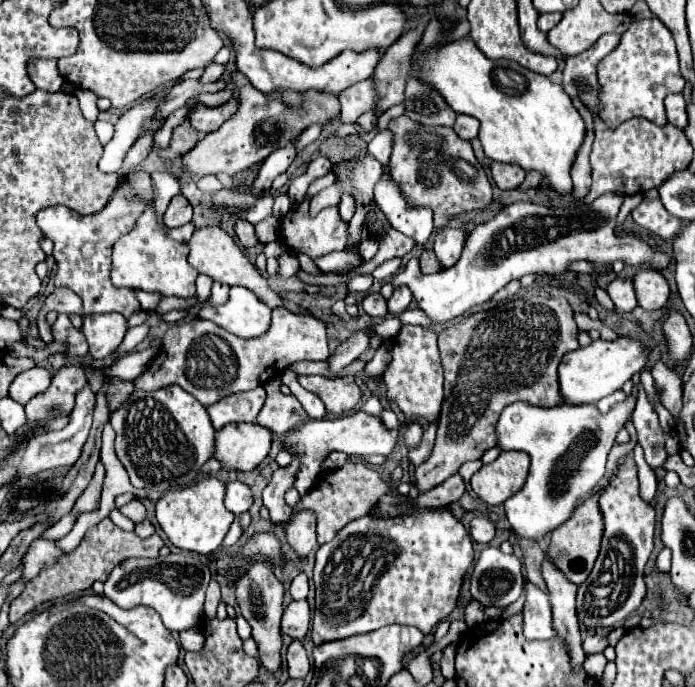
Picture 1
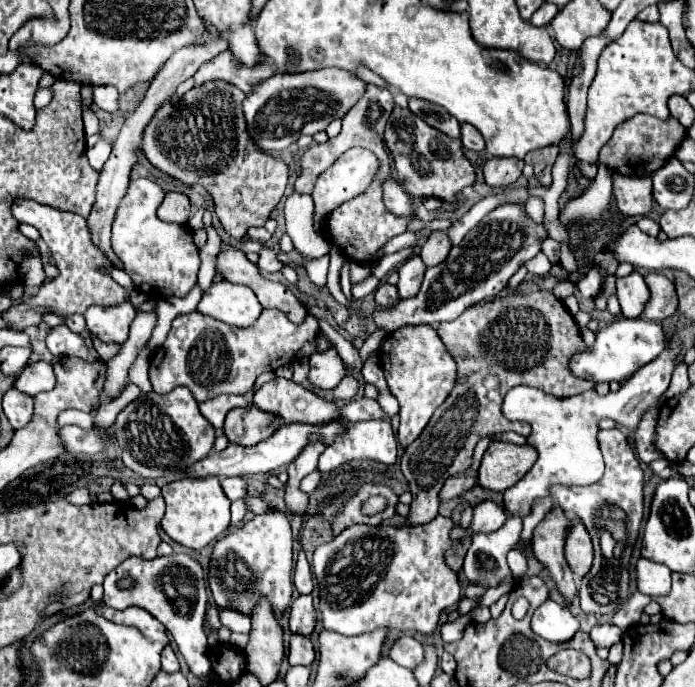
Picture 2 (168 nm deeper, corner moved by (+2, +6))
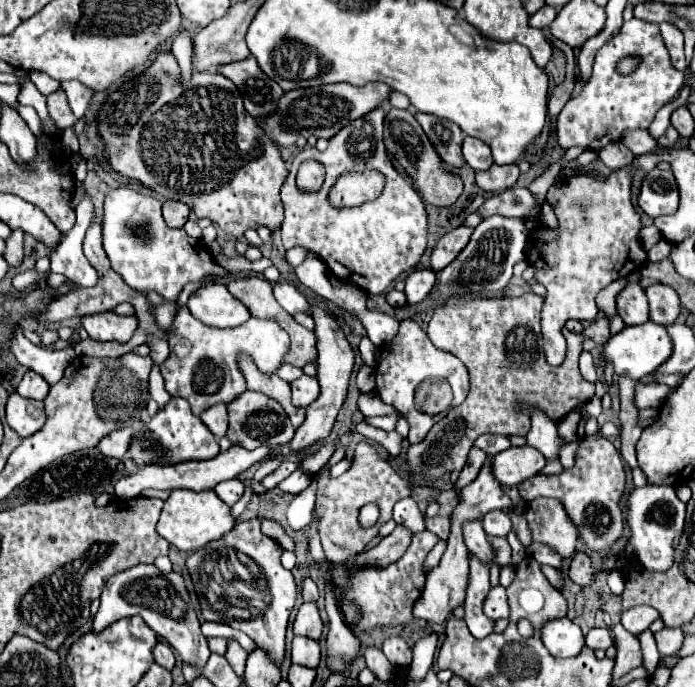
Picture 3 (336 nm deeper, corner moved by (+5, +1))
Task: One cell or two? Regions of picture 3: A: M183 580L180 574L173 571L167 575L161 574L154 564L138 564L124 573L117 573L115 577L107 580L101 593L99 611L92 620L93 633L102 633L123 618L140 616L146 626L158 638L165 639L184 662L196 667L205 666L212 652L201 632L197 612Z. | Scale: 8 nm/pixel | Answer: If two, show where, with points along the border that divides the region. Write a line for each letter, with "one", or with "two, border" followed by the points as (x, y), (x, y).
A: one

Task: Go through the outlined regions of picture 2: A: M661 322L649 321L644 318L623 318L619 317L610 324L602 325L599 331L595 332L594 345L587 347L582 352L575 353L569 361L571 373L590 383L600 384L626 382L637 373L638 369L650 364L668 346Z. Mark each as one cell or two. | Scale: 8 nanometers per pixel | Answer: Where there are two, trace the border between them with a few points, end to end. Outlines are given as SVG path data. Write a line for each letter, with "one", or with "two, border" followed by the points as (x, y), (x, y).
A: one

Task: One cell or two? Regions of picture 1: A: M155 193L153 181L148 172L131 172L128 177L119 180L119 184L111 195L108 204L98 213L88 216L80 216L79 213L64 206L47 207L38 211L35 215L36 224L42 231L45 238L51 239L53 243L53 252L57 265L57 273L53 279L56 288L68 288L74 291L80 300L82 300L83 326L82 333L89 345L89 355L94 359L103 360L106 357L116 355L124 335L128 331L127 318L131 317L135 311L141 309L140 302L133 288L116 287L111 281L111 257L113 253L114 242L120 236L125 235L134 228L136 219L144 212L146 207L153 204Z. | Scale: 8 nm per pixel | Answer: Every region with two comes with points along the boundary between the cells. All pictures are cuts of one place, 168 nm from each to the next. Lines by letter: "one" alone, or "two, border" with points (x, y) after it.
A: two, border (83, 316), (90, 313), (114, 311), (121, 313), (126, 318)

